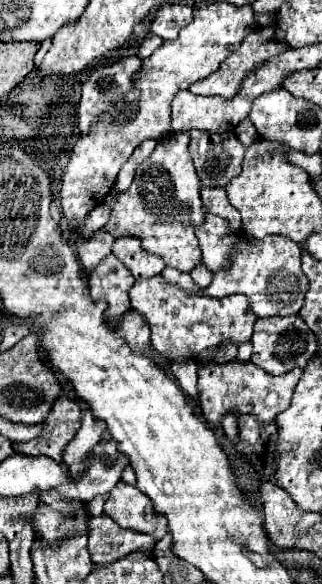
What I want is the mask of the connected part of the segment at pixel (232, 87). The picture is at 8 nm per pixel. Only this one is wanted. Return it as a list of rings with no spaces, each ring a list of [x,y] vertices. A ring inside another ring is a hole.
[[[272,26],[256,28],[256,30],[252,30],[252,32],[244,38],[244,42],[240,44],[240,48],[234,50],[234,52],[222,62],[222,66],[220,66],[214,74],[210,74],[208,78],[204,78],[204,80],[192,84],[188,90],[194,92],[194,94],[200,94],[200,96],[234,98],[236,92],[238,92],[238,88],[240,88],[242,78],[244,78],[248,72],[252,72],[256,66],[264,64],[268,58],[272,58],[272,56],[276,56],[276,54],[282,54],[284,50],[288,50],[288,44],[284,42],[284,34],[280,34],[278,28],[272,28]]]

